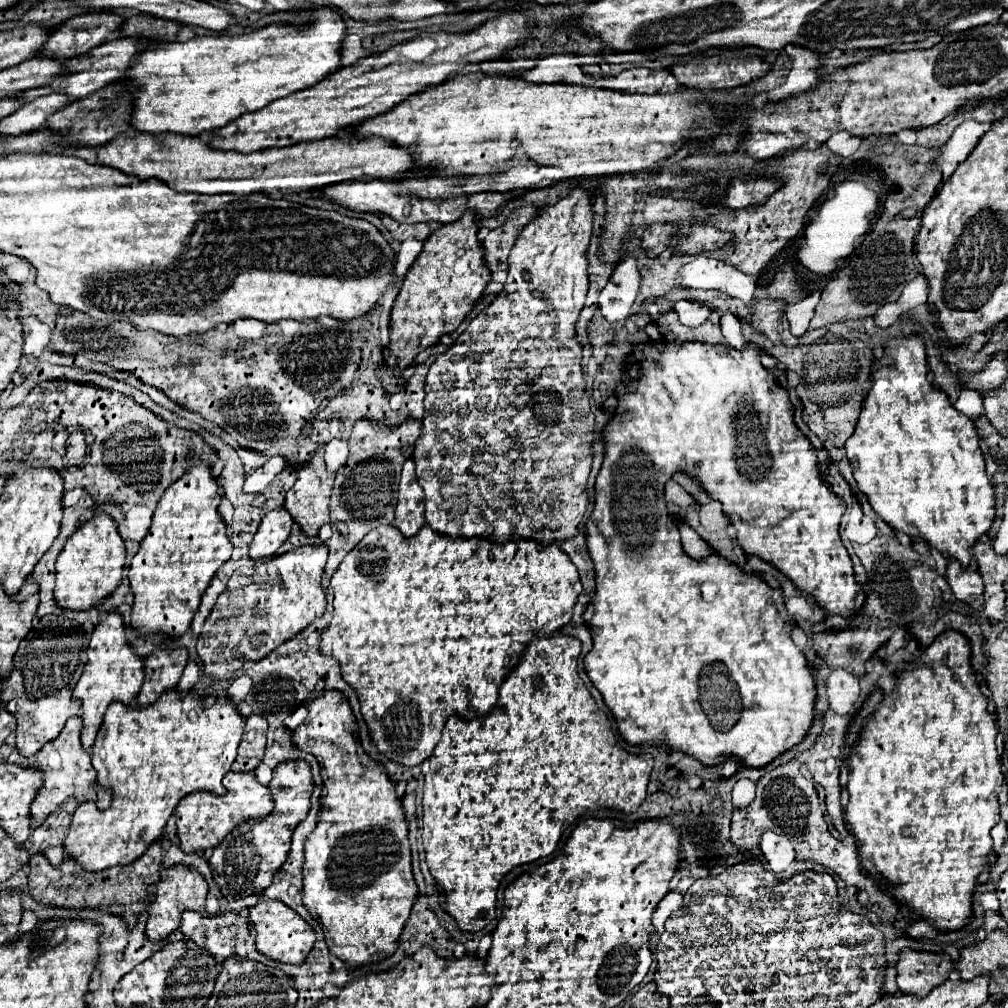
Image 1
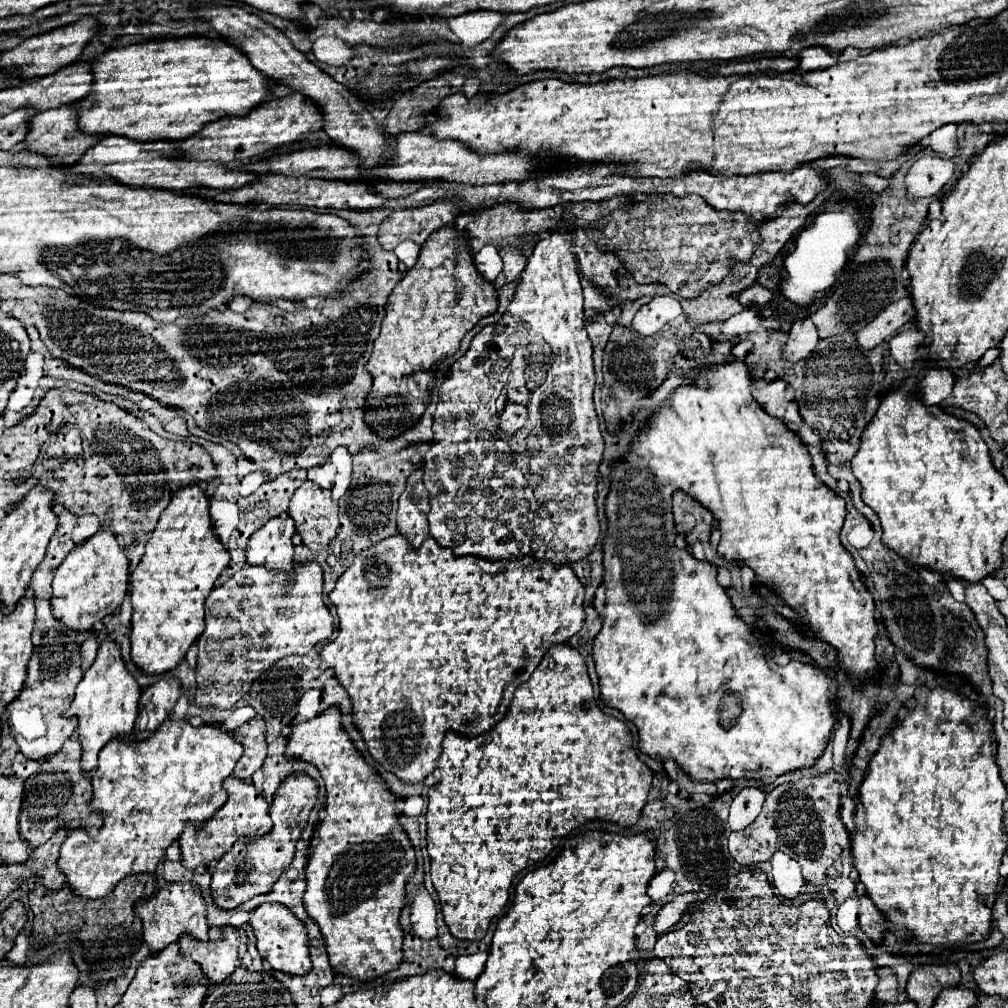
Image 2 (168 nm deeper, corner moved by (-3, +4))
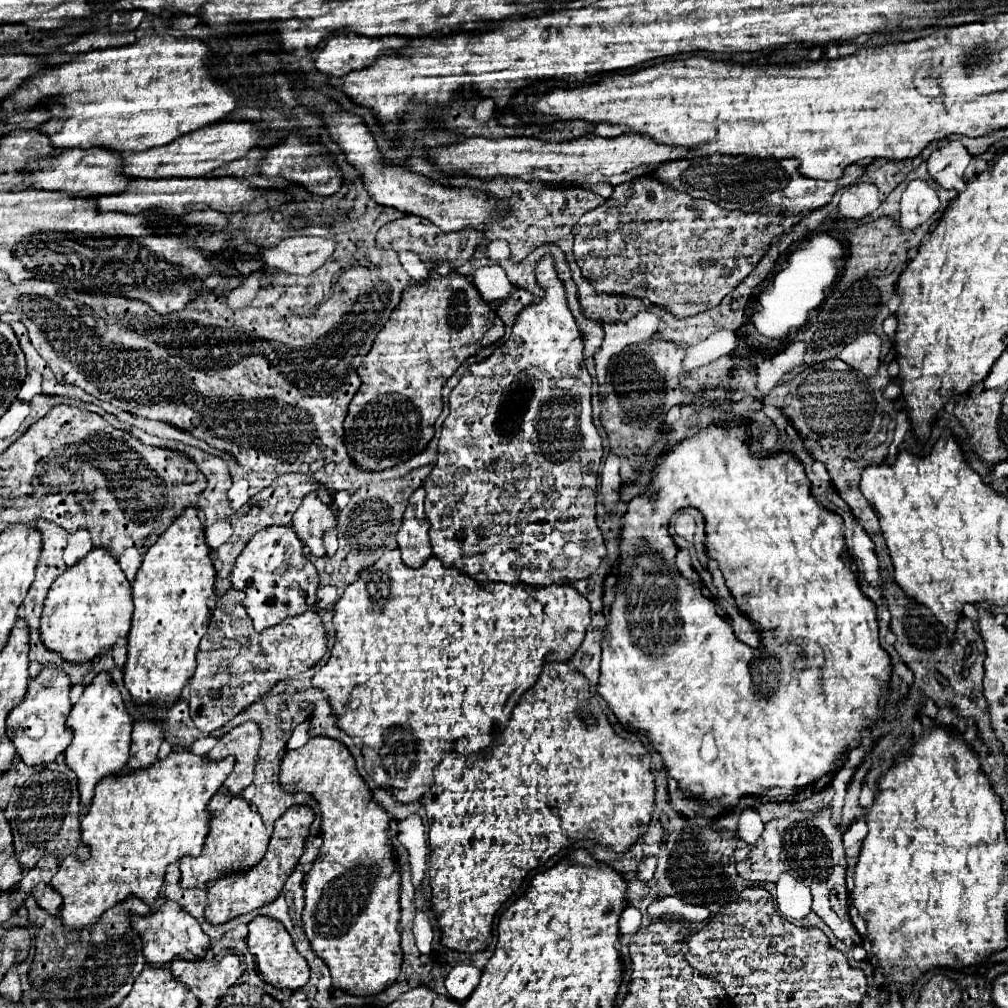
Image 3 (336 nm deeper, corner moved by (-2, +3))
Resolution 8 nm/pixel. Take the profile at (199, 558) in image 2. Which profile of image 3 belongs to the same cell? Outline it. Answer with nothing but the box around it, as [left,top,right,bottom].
[124,507,216,705]

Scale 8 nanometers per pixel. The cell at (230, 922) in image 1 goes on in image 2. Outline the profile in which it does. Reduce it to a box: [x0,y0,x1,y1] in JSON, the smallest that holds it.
[179,926,245,984]

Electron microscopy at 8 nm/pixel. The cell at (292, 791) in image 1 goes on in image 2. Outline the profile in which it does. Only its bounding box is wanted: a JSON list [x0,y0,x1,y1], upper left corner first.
[211,774,317,910]

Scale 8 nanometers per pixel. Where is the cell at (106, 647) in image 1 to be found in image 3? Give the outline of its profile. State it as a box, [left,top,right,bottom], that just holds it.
[64,671,132,805]

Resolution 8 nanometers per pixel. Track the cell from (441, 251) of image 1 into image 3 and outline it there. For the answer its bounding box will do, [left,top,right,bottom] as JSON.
[344,269,504,471]

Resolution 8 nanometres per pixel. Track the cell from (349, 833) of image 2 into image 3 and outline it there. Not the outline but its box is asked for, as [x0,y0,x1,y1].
[280,735,402,995]

